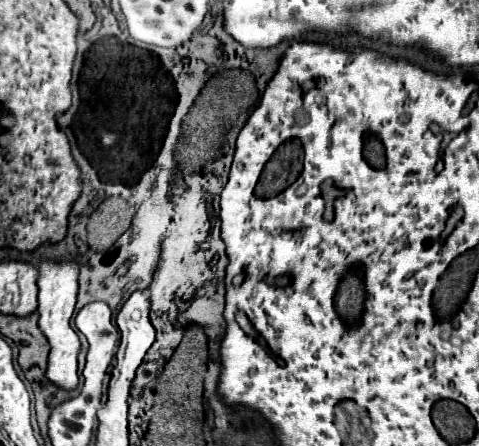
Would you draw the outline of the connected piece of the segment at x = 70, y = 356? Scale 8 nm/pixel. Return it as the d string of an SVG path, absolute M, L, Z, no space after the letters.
M44 259L38 267L40 277L38 277L38 313L40 313L40 329L50 341L50 357L48 357L48 371L46 377L56 383L60 389L74 389L78 385L78 361L76 355L80 351L80 341L76 331L70 327L70 317L74 313L76 305L76 295L78 295L78 275L80 275L80 265L74 259Z

